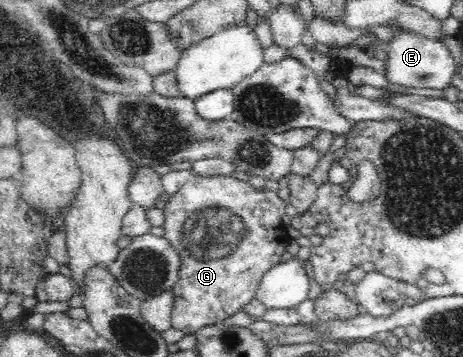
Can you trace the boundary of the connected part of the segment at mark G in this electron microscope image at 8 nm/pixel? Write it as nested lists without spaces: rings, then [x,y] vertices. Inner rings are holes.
[[[192,174],[164,208],[163,237],[171,242],[181,260],[179,280],[172,288],[172,326],[184,335],[194,334],[205,326],[213,326],[243,310],[256,295],[263,275],[279,265],[290,241],[286,232],[289,204],[273,191],[254,189],[235,177],[202,177]]]

